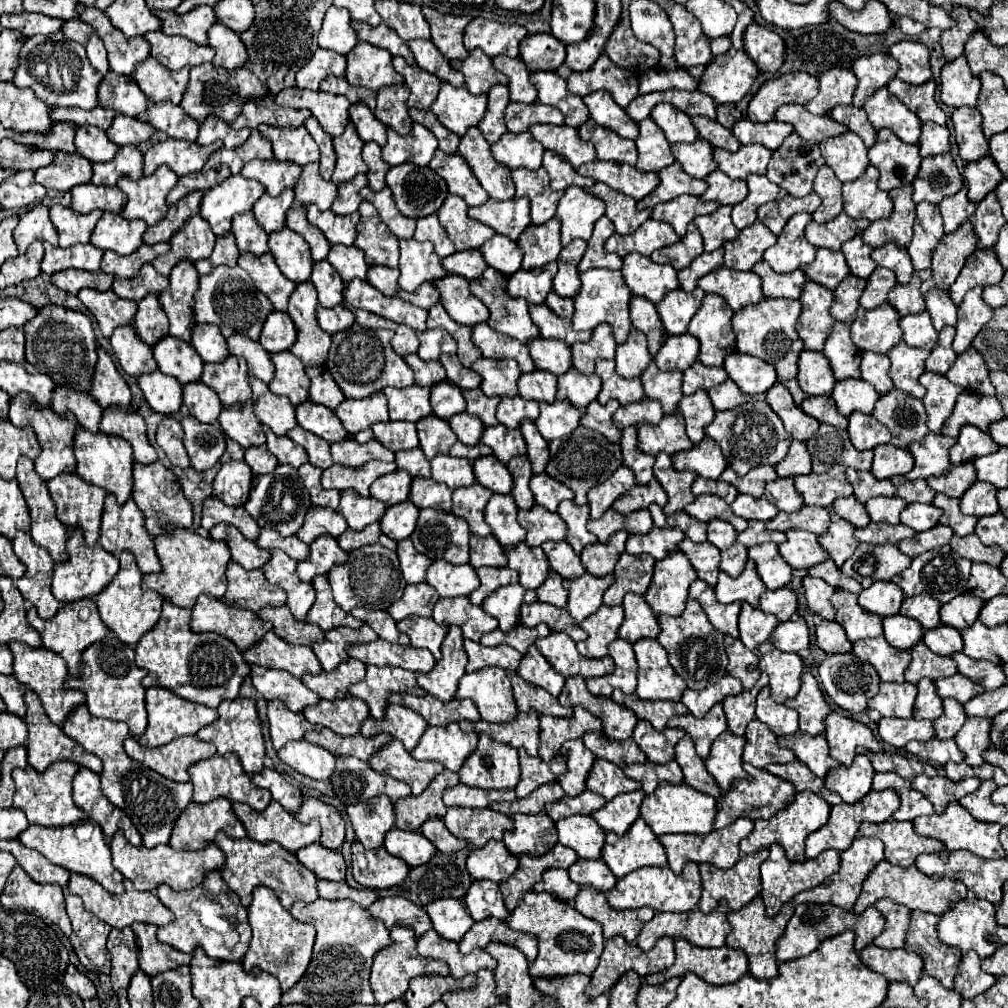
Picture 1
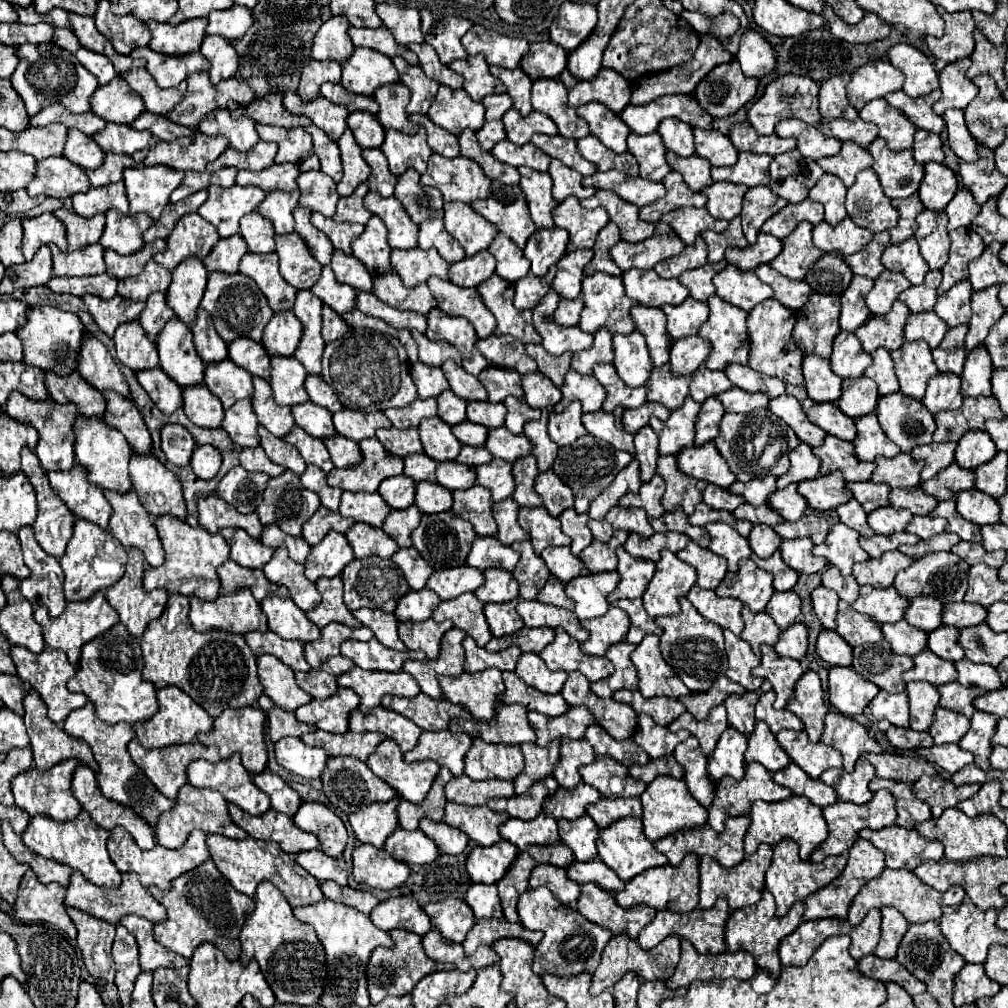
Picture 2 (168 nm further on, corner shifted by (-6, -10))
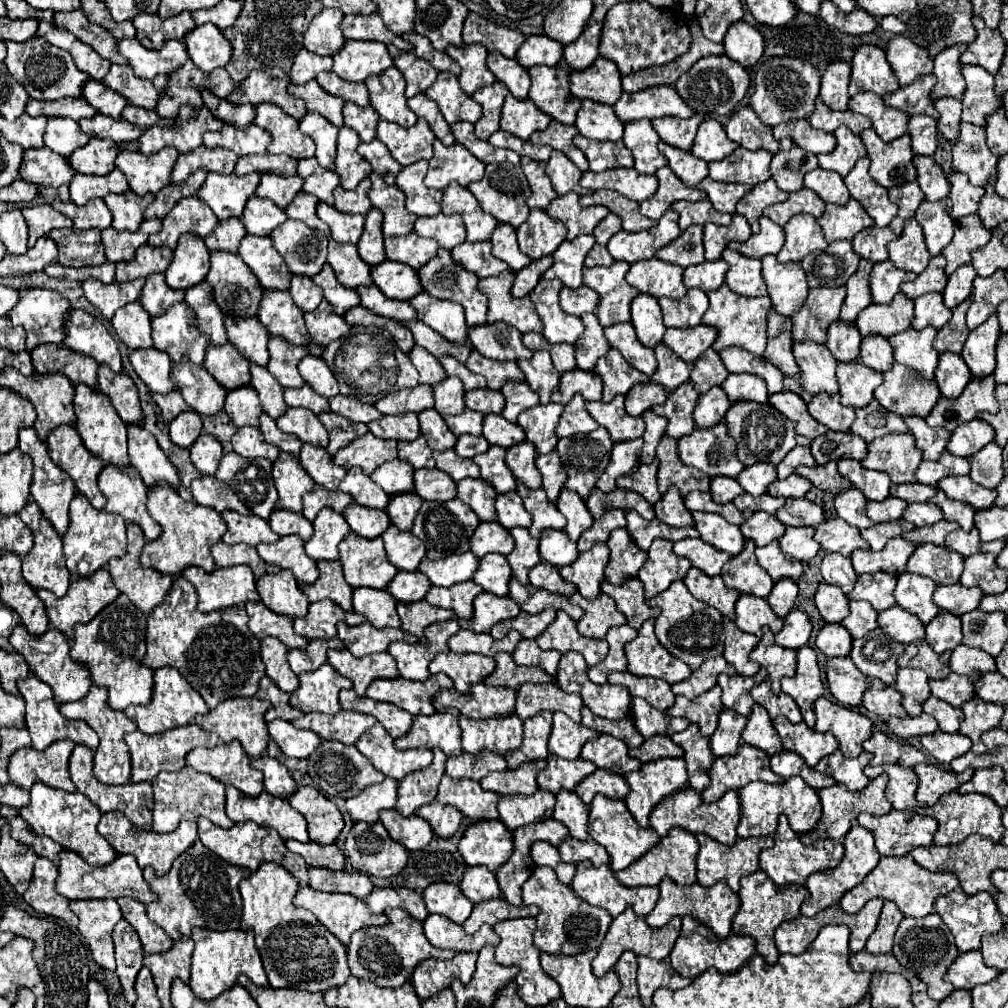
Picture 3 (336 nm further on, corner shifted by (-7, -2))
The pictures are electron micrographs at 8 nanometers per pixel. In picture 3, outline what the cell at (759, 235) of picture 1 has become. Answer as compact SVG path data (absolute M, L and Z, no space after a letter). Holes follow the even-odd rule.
M761 217L759 223L761 223L761 231L757 235L751 235L743 243L731 241L727 247L735 249L745 257L755 257L755 259L761 259L765 255L777 255L785 243L783 229L777 223L771 223L771 219L767 217Z

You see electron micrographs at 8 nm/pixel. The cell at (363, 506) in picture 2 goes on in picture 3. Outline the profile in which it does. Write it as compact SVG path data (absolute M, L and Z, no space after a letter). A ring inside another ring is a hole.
M351 467L345 475L345 479L339 485L341 491L349 493L357 503L365 505L365 507L373 507L373 509L385 509L389 503L389 495L377 485L373 483L363 471L361 467Z

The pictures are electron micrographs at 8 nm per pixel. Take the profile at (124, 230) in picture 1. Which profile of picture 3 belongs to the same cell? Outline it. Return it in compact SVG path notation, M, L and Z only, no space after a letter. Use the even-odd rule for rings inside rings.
M133 191L107 195L103 201L107 203L113 215L111 227L117 231L137 231L139 223L143 221L143 213L153 199L155 195L135 195Z

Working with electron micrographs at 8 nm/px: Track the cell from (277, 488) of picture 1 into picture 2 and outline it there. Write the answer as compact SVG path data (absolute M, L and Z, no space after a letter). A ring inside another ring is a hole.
M284 471L280 477L268 481L268 489L262 503L256 507L256 515L264 525L278 525L284 533L298 537L302 525L318 507L318 495L302 487L298 475Z

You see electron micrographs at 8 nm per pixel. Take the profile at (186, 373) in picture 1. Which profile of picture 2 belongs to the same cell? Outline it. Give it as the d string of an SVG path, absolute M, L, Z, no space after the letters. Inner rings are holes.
M176 317L162 329L156 339L160 369L180 387L204 383L204 363L192 345L192 333Z

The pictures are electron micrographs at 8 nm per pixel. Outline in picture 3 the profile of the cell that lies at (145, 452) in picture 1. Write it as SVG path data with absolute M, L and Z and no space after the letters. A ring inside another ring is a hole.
M99 365L97 385L99 385L101 393L109 395L115 411L119 413L119 417L125 423L139 423L141 421L143 413L141 413L141 407L139 407L137 387L125 371L113 373L111 367Z

